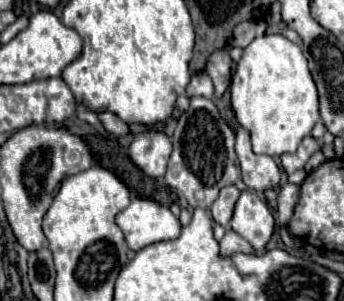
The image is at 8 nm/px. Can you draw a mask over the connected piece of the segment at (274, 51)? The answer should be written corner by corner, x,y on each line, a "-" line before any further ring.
262,35
244,47
232,75
230,101
236,121
250,133
252,151
260,155
294,153
316,121
320,121
318,91
308,61
296,43
282,35

